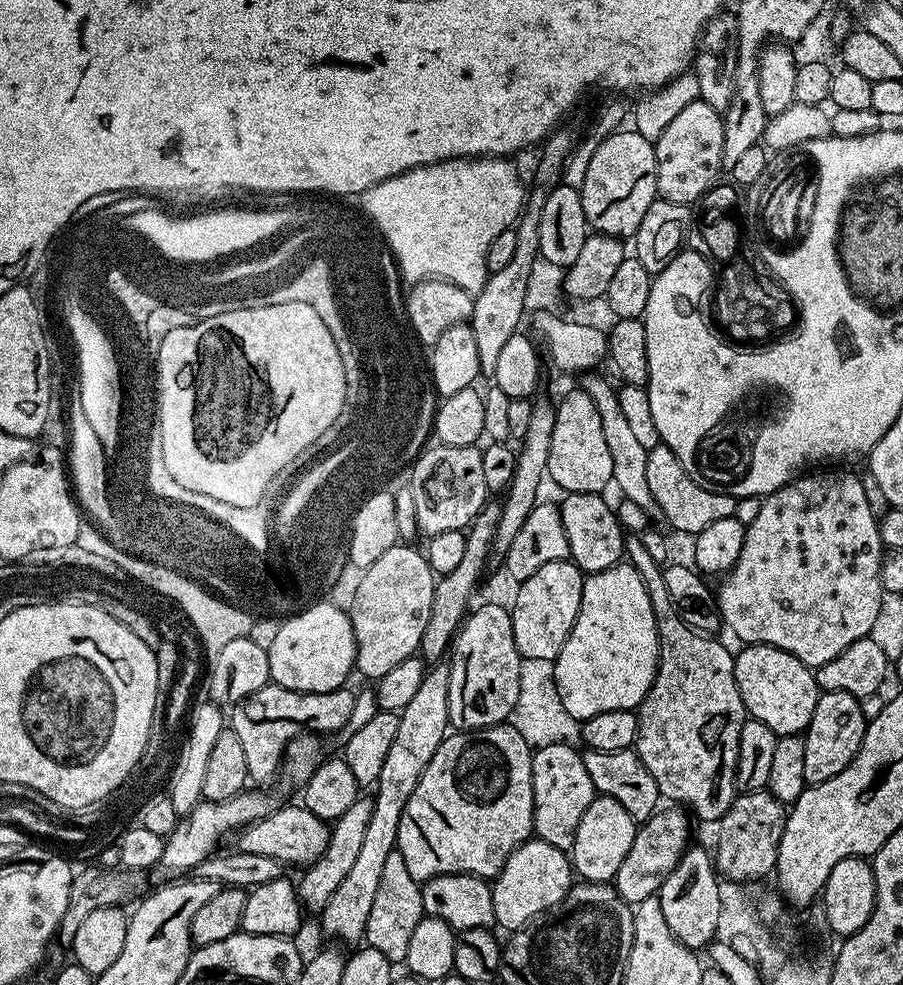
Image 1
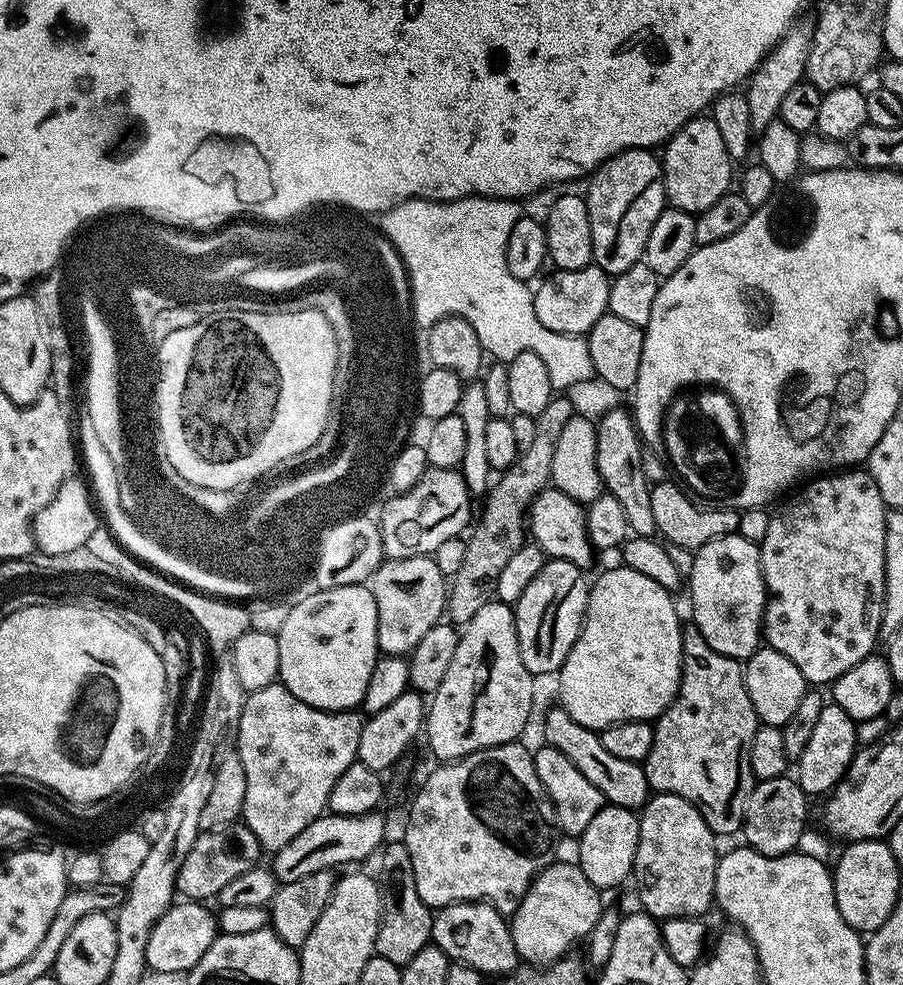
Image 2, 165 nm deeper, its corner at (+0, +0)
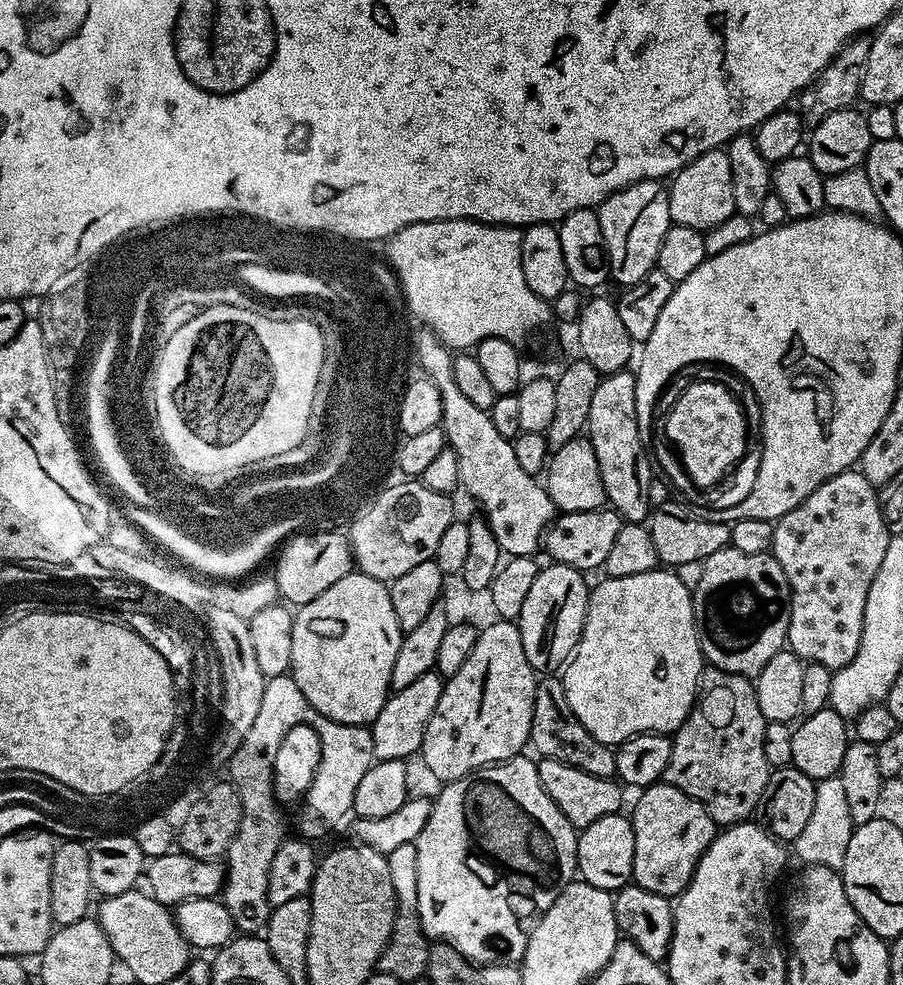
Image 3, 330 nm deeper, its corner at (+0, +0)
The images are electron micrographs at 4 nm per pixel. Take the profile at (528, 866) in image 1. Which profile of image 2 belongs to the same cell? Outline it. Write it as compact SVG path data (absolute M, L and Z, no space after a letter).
M553 862L548 867L543 868L532 879L532 885L526 890L522 902L510 917L510 927L517 957L532 966L547 966L569 955L570 950L575 949L572 947L579 940L581 943L594 930L602 911L600 896L602 896L601 889L594 887L590 878L586 878L579 863L559 864L559 862Z

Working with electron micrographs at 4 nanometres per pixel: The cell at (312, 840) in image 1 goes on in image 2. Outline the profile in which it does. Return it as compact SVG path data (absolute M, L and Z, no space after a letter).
M242 822L213 832L201 832L194 846L190 846L190 854L186 854L182 870L178 870L176 891L188 902L211 901L211 896L212 899L219 897L222 886L257 867L261 863L260 856L262 857L262 849L258 838Z

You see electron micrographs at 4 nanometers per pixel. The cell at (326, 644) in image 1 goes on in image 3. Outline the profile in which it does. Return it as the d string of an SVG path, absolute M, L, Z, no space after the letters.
M353 570L318 594L313 601L295 609L290 642L290 674L315 712L320 712L334 722L368 726L374 718L378 718L378 710L382 710L382 706L388 701L391 674L401 637L389 585L385 581L375 580L373 576L367 576L364 572Z

